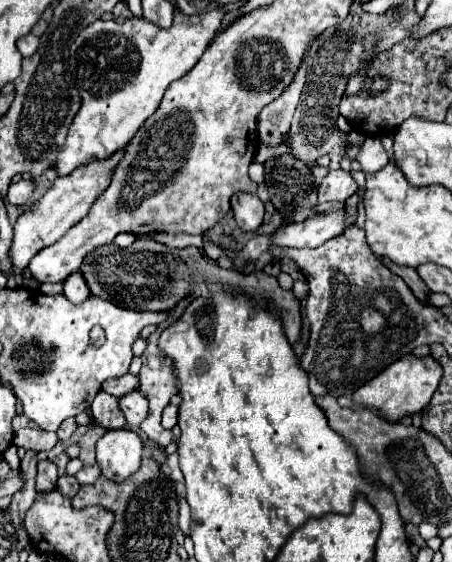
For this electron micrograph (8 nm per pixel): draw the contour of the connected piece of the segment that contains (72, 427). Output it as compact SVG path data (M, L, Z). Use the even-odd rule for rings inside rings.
M66 418L62 424L60 424L60 428L58 428L58 438L64 442L64 440L68 440L72 434L76 432L76 422L74 422L74 418Z

